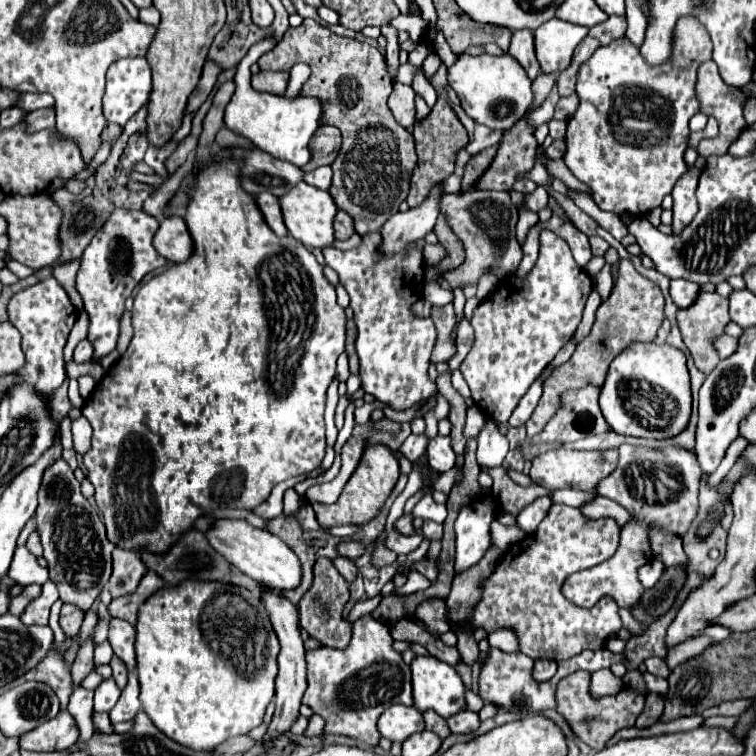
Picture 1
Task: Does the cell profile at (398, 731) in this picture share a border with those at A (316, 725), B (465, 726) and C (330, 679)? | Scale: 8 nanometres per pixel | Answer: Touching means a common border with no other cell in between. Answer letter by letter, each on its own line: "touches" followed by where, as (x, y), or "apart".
A: apart
B: apart
C: touches (384, 710)

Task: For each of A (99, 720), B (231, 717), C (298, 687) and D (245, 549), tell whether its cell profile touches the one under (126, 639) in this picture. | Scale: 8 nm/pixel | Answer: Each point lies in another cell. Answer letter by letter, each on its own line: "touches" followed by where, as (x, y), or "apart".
A: apart
B: touches (134, 647)
C: apart
D: apart

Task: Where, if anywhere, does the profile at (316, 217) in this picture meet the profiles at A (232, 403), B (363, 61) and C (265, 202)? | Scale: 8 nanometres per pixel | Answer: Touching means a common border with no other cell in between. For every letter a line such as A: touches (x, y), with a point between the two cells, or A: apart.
A: touches (299, 240)
B: touches (332, 199)
C: touches (283, 216)

